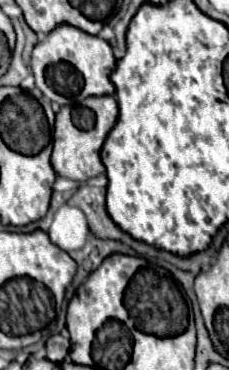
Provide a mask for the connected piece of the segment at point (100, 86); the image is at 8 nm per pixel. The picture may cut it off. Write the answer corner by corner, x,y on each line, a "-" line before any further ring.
57,25
31,51
31,69
35,85
45,97
59,105
75,105
91,95
113,95
115,87
109,79
115,69
115,57
109,43
97,35
83,33
73,25

